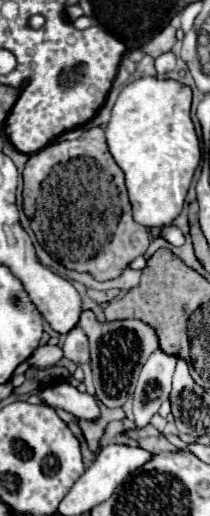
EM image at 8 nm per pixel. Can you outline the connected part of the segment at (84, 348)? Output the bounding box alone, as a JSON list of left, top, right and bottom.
[63,327,89,365]

